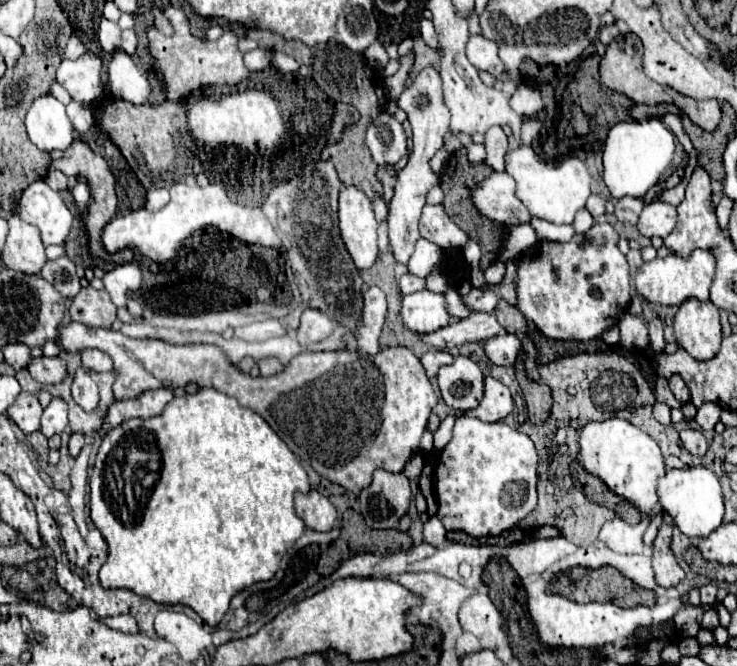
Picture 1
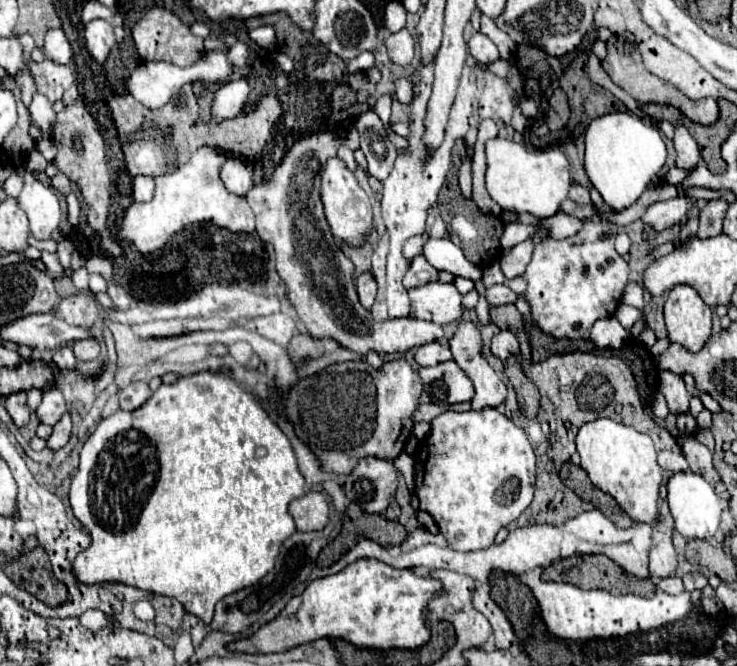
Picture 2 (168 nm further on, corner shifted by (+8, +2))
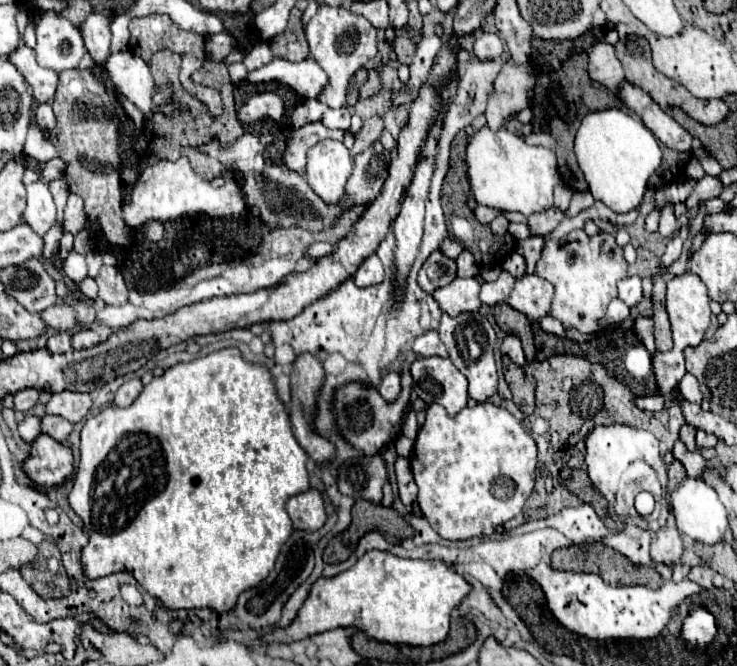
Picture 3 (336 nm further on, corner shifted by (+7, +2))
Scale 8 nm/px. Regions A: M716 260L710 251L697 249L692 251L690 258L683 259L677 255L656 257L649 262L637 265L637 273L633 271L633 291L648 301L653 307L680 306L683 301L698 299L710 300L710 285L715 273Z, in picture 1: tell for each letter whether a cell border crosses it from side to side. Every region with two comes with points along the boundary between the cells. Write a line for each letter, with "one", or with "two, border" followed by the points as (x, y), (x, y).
A: one

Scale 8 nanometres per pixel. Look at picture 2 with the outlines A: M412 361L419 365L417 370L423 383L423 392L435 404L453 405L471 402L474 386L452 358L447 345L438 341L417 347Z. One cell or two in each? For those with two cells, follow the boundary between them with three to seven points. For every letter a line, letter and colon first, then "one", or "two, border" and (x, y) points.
A: two, border (452, 358), (431, 366), (419, 366)

